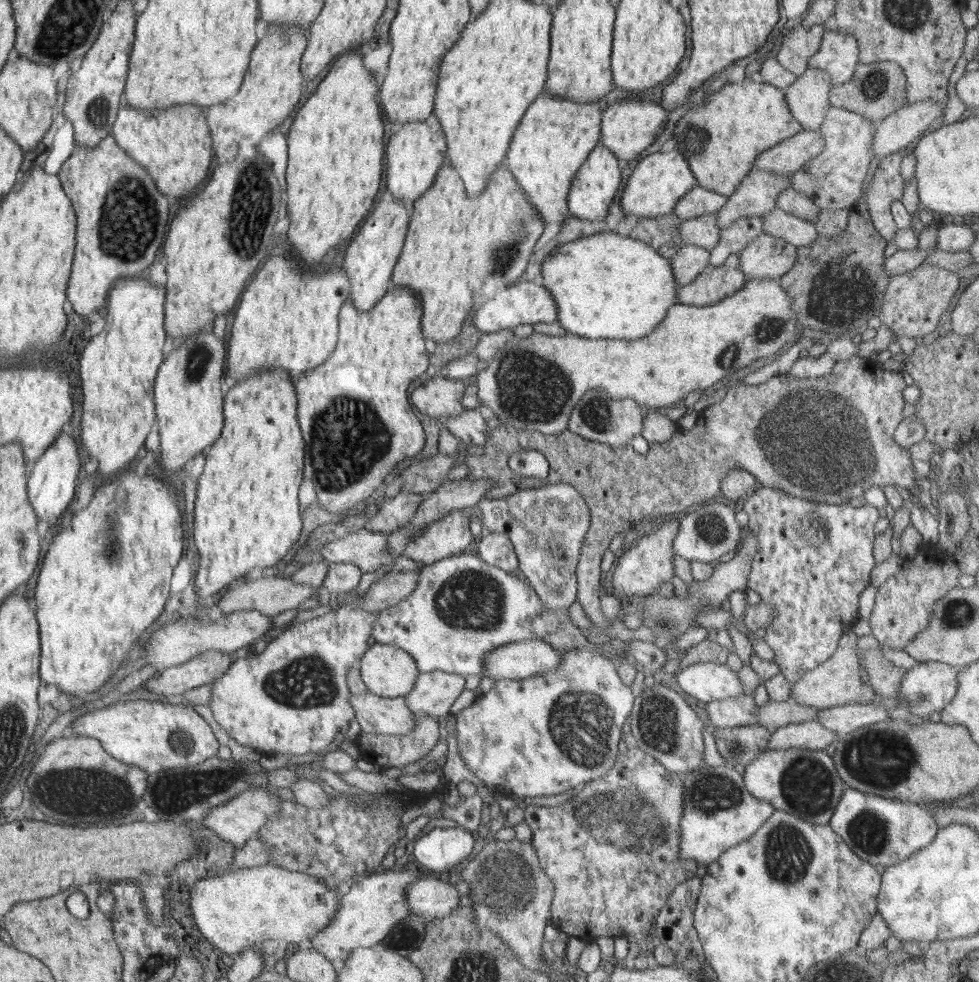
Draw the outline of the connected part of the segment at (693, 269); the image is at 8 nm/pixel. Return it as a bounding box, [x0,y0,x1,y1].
[668,244,710,287]

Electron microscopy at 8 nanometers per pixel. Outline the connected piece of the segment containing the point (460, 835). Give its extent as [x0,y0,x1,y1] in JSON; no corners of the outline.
[414,826,474,874]

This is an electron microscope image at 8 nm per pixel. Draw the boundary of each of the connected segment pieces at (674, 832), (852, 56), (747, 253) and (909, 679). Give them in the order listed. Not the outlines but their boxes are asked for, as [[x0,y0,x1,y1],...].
[[525,744,697,941],[808,31,859,85],[738,233,796,280],[896,661,959,718]]

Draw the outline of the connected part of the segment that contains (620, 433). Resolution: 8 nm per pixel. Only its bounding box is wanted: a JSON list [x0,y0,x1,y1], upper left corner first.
[567,389,645,446]

